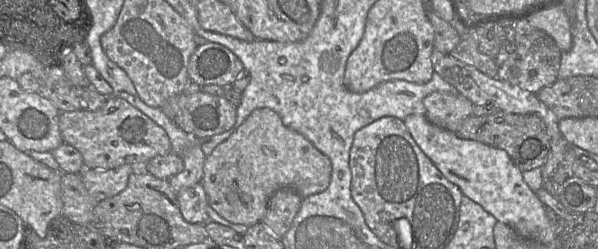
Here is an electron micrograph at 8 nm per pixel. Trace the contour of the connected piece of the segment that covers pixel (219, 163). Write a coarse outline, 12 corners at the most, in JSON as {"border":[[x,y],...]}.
{"border":[[270,108],[205,158],[207,202],[262,222],[281,188],[325,191],[332,165]]}

